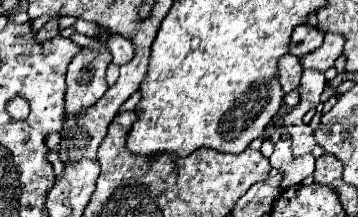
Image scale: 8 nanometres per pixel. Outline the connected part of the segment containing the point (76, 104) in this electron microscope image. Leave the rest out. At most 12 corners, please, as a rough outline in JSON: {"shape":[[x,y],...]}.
{"shape":[[83,48],[67,68],[65,114],[81,116],[105,92],[111,54]]}

